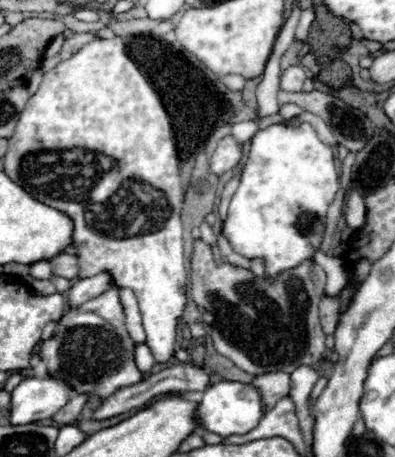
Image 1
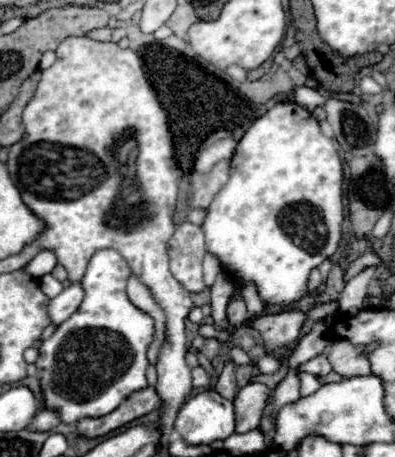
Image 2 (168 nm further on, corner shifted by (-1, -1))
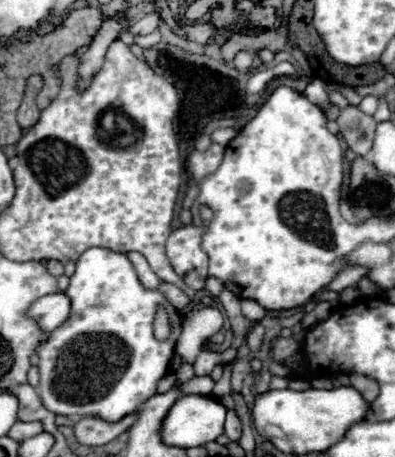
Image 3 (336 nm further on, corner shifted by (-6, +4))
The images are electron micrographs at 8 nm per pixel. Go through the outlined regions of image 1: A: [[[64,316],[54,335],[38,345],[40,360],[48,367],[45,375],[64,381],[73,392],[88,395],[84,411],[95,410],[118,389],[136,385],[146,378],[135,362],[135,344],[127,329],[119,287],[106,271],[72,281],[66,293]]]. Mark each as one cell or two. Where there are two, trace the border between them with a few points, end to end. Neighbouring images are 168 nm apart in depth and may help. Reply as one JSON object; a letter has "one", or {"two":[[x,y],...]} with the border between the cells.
{"A":{"two":[[112,280],[104,290],[95,296],[78,306],[68,308]]}}

